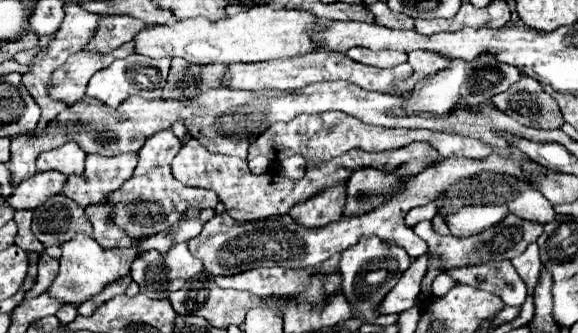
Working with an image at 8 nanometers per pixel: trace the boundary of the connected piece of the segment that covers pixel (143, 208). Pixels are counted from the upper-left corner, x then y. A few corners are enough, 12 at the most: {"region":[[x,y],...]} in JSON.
{"region":[[170,129],[138,151],[134,175],[108,195],[112,221],[140,241],[172,227],[212,191],[174,181],[182,143]]}

